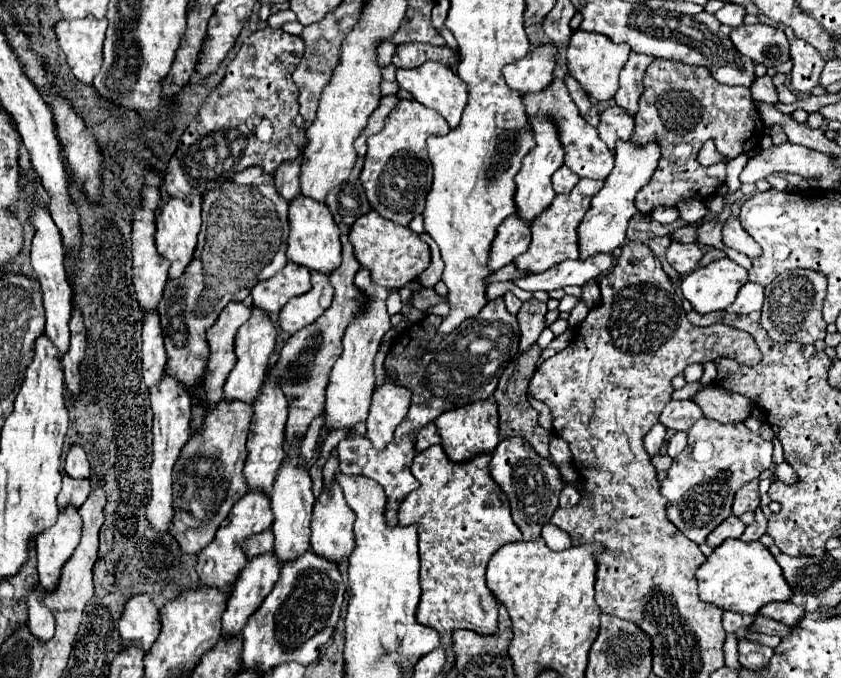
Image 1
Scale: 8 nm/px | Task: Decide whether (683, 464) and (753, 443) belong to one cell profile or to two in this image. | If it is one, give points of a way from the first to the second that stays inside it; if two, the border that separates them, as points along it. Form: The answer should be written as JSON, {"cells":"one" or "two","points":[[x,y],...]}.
{"cells":"one","points":[[694,464]]}

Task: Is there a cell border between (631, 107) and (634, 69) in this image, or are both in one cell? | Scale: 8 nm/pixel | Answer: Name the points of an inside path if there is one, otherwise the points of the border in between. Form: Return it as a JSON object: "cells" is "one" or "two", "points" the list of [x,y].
{"cells":"one","points":[[632,88]]}

